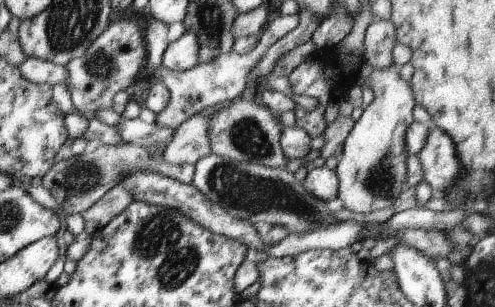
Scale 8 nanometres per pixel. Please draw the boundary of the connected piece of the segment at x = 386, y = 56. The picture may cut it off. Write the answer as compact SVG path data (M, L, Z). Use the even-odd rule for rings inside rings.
M377 20L364 32L363 60L374 69L386 69L393 65L392 50L395 46L395 27L390 20Z

